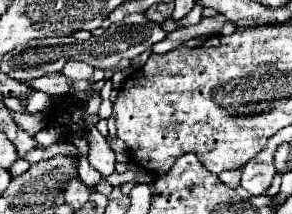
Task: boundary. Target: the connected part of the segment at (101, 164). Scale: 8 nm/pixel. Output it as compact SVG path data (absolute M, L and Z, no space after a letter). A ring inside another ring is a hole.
M96 126L89 128L89 164L105 178L115 172L115 152Z

